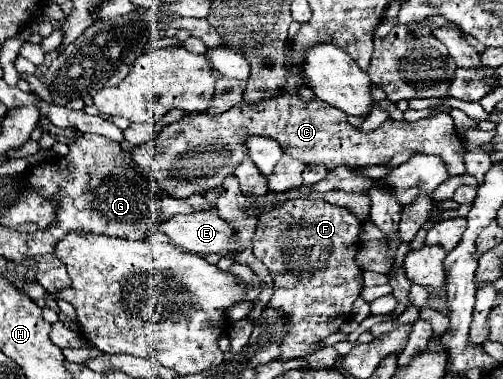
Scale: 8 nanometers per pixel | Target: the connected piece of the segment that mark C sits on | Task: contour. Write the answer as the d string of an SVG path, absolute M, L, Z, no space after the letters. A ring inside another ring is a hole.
M287 92L259 102L241 102L219 116L207 116L199 112L189 114L181 122L169 124L153 144L143 144L137 150L133 150L131 158L143 174L147 174L173 198L185 200L193 192L203 194L215 186L221 186L227 174L231 174L235 166L247 158L243 142L249 136L275 138L285 150L285 154L299 158L305 164L319 164L327 170L355 164L387 166L395 154L407 148L421 154L441 156L451 176L463 176L467 172L463 162L467 150L453 126L453 118L447 112L439 112L417 122L387 120L375 132L365 134L357 132L347 122L347 114L339 108L329 106L323 100L303 102L297 94ZM159 146L165 146L163 154L157 152Z

